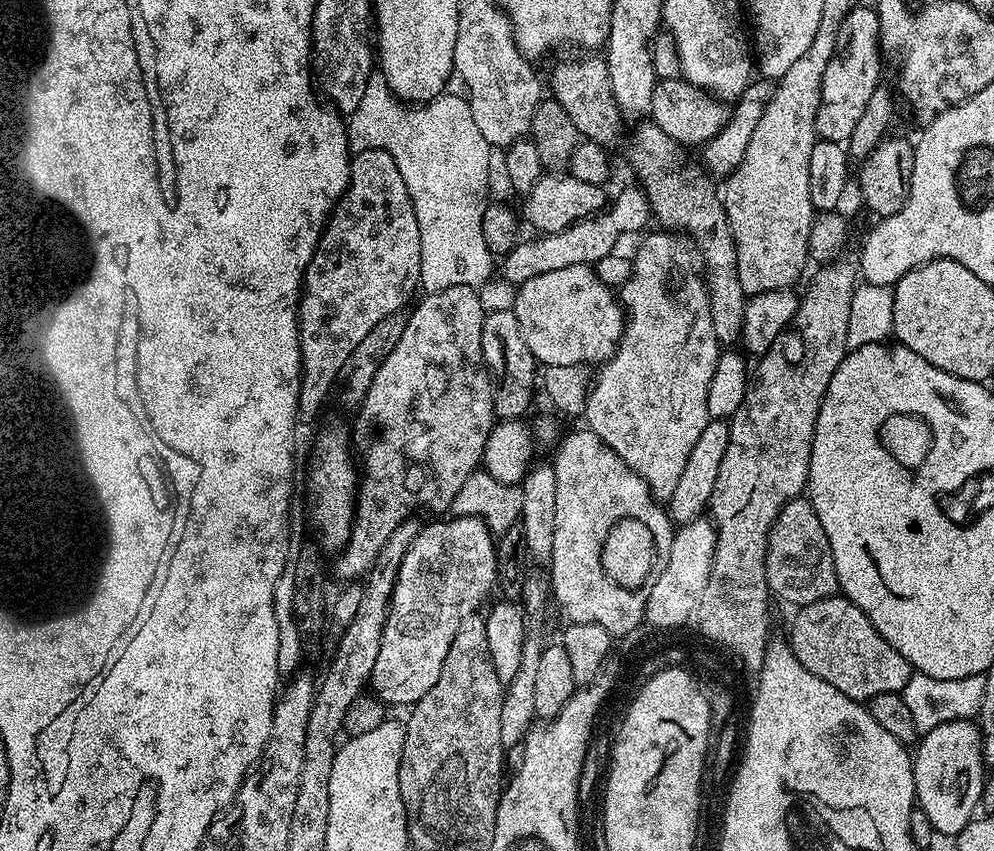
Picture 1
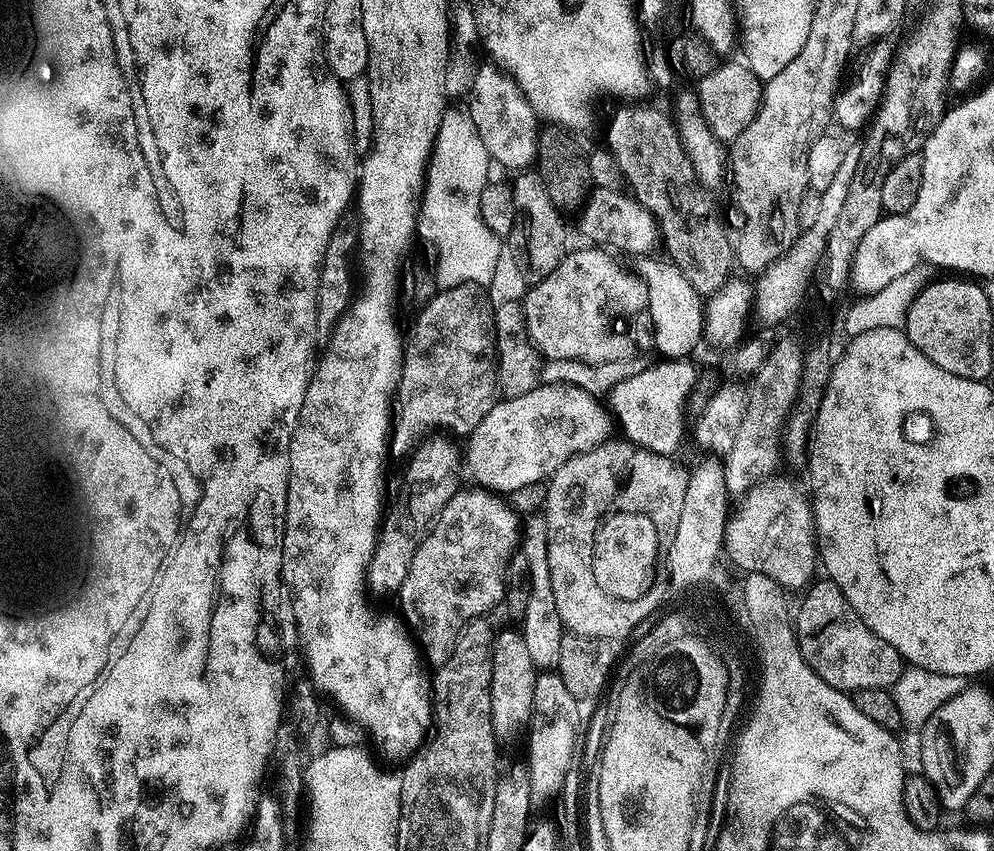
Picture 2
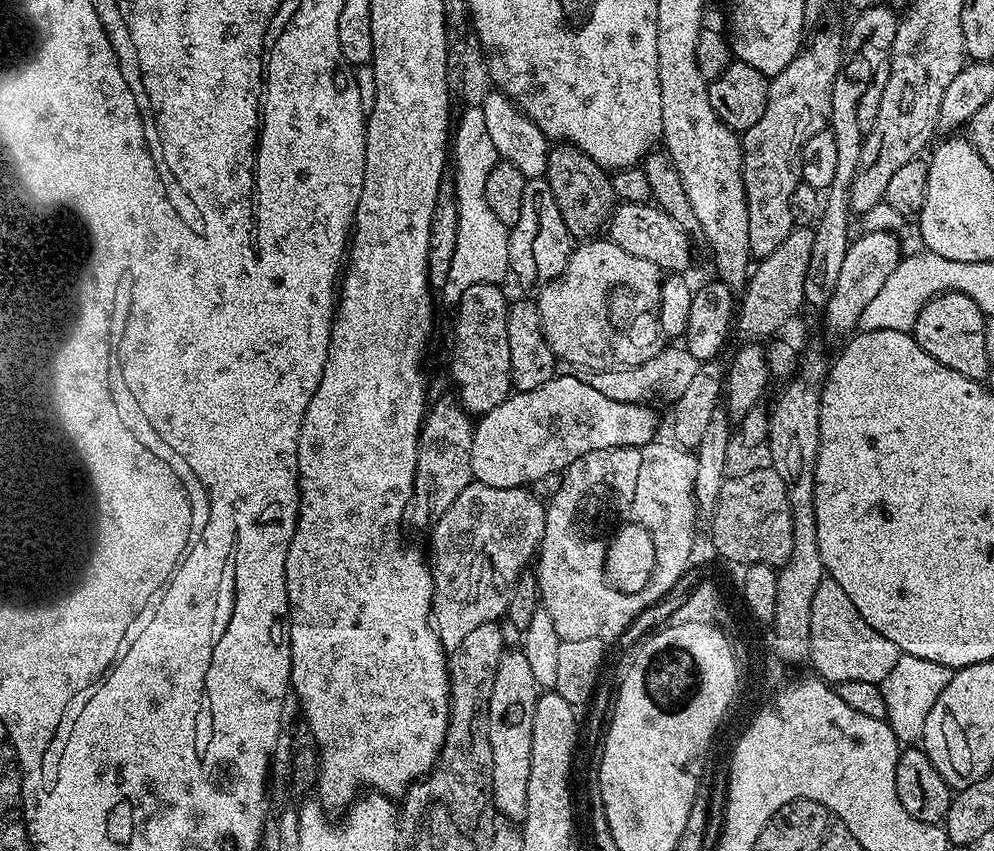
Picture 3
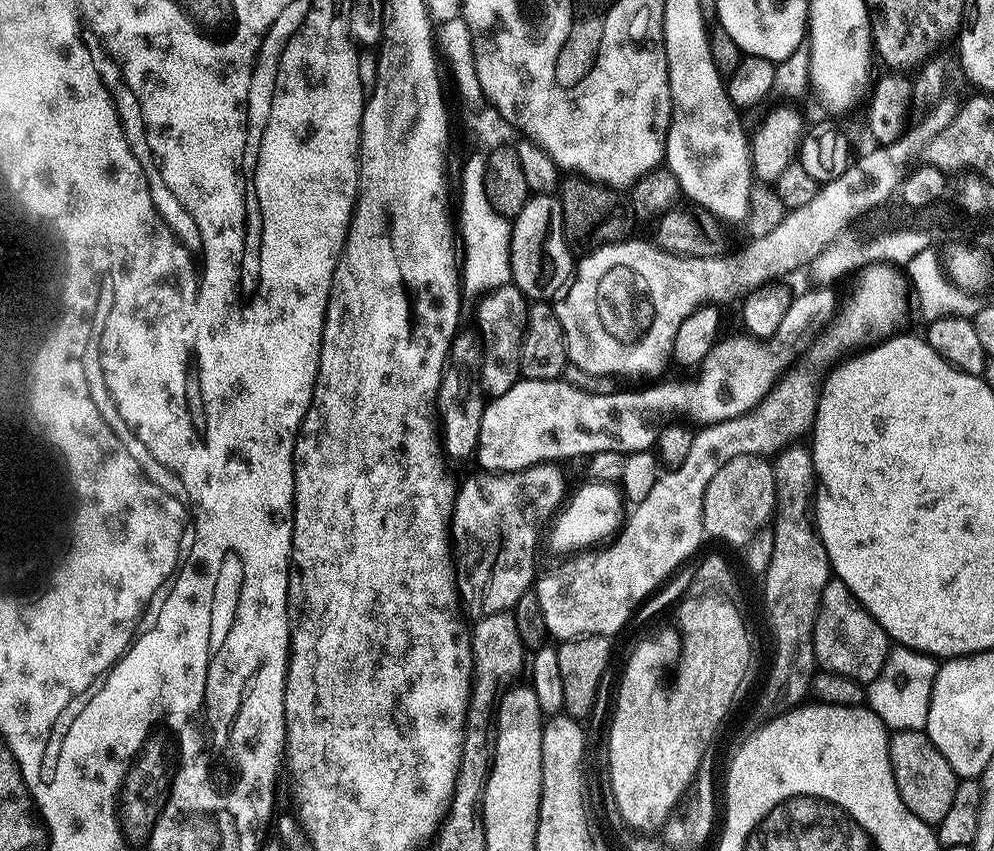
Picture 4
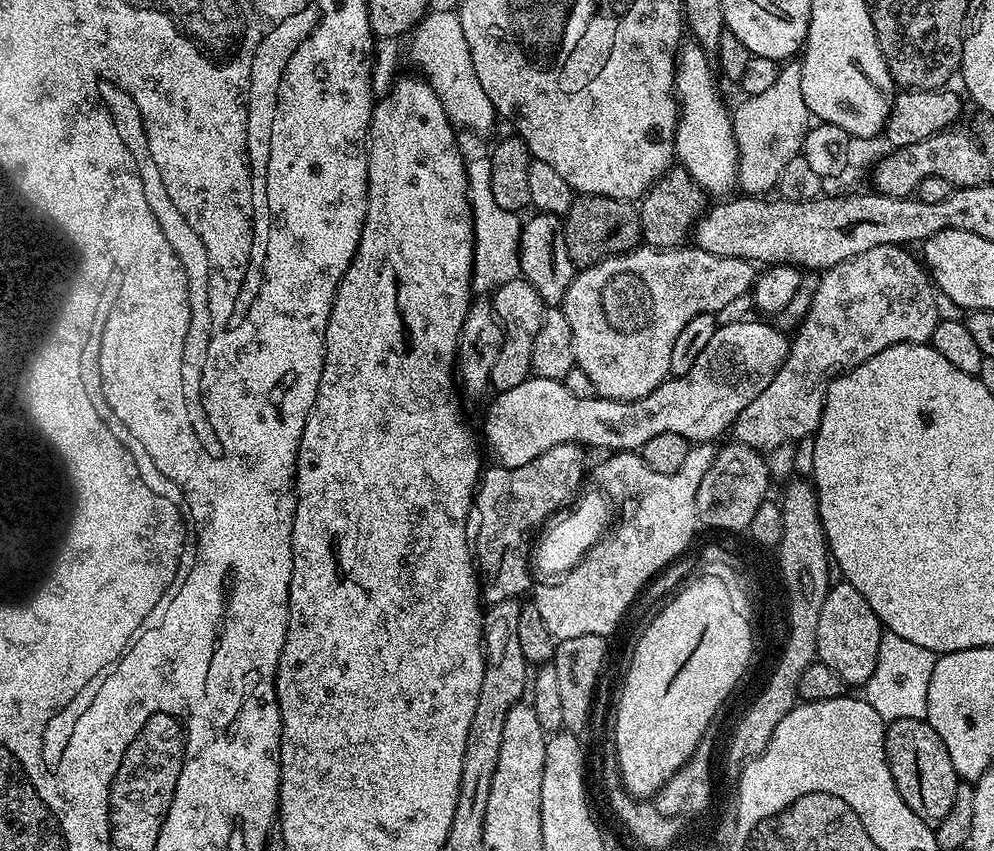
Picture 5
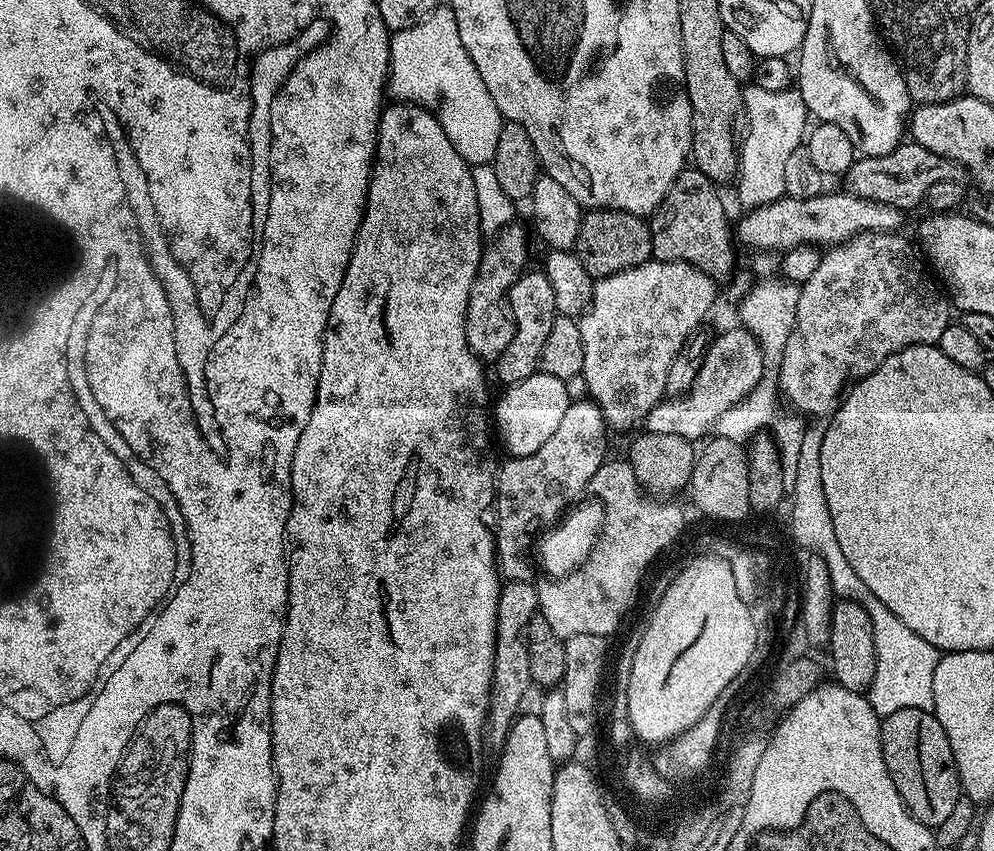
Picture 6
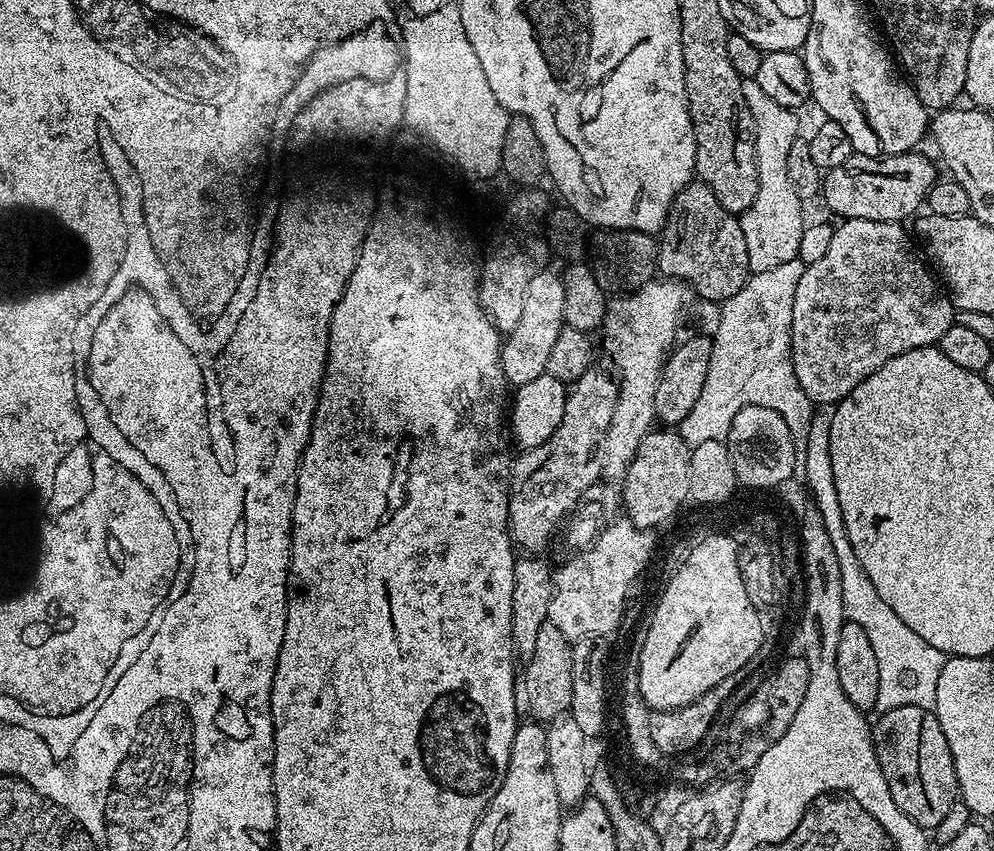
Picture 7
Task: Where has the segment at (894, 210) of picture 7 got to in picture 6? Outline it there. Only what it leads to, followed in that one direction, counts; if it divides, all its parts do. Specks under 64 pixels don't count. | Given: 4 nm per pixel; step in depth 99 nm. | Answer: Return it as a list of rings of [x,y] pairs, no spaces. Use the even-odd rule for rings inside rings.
[[[901,142],[890,154],[881,156],[860,156],[848,167],[846,173],[847,191],[870,202],[882,202],[901,210],[909,210],[915,204],[924,204],[924,195],[934,182],[960,180],[962,169],[952,160],[944,160],[938,154],[926,150],[915,142]]]

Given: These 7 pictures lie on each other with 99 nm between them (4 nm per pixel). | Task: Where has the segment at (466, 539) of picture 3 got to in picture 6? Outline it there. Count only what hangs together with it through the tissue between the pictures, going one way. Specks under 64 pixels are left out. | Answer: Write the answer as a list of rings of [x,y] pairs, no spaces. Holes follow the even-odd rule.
[[[595,400],[574,401],[562,414],[562,422],[558,422],[554,434],[550,434],[534,454],[514,456],[499,465],[494,501],[494,539],[496,567],[505,581],[533,579],[534,560],[524,551],[533,547],[532,535],[535,532],[536,536],[552,528],[558,518],[563,517],[588,492],[590,478],[598,474],[598,466],[602,466],[606,459],[604,432],[604,412]]]

